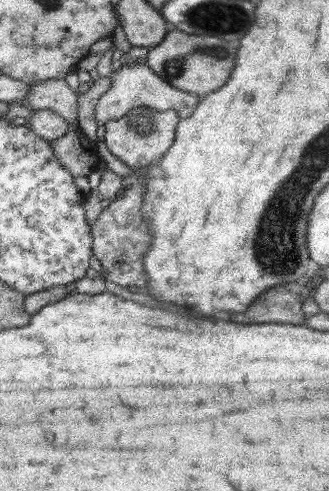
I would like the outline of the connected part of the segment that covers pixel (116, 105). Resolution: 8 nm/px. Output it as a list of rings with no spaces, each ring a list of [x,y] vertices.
[[[135,63],[128,67],[121,65],[121,69],[113,71],[112,83],[109,90],[99,98],[95,106],[94,117],[99,125],[106,124],[110,120],[117,120],[125,116],[131,109],[137,107],[153,108],[160,110],[176,110],[180,118],[187,118],[196,110],[199,98],[196,94],[179,90],[165,82],[158,74],[149,68],[149,65]]]

